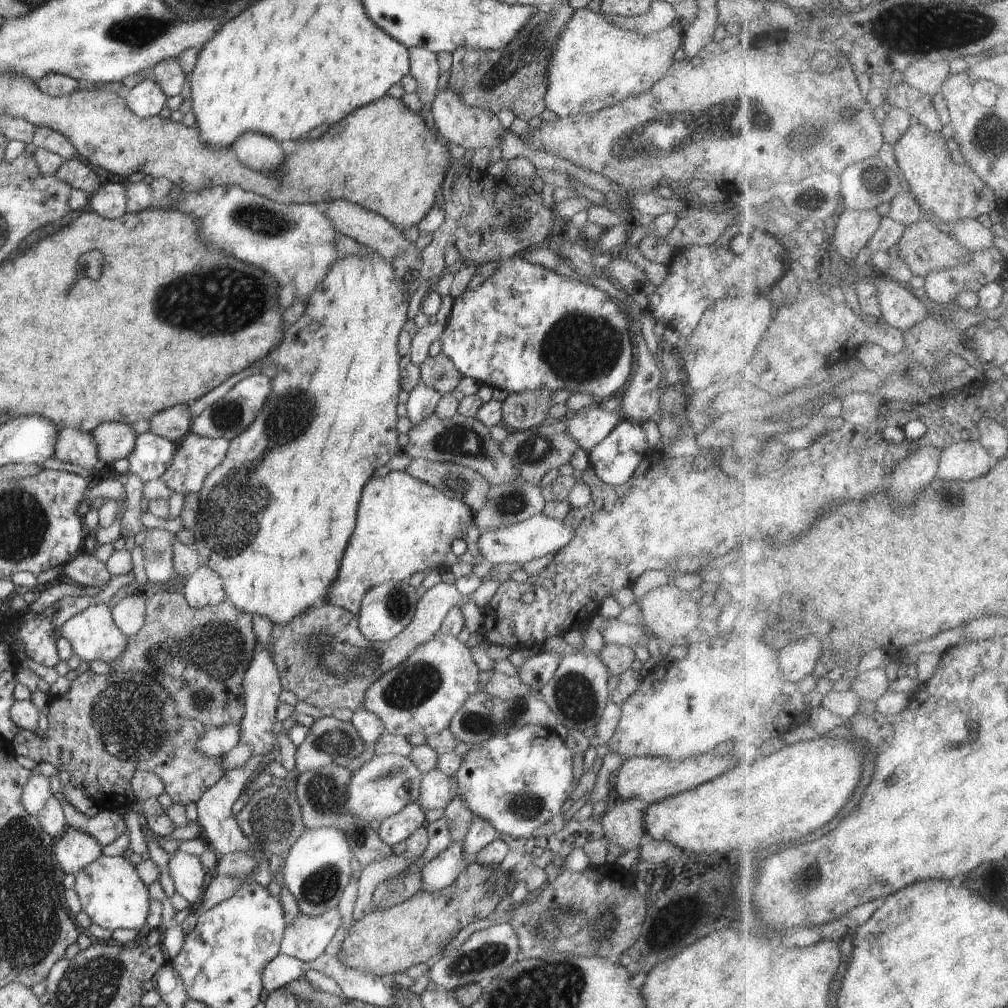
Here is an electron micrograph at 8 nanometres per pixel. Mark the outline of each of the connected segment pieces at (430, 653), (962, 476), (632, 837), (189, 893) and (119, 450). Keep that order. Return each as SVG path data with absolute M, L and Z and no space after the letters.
M437 633L428 642L420 644L404 662L382 674L366 690L360 710L376 714L384 724L385 733L430 737L447 730L458 708L480 692L478 673L468 646L456 636Z
M961 441L943 450L938 476L944 481L974 481L988 475L997 462L981 441Z
M619 799L610 810L598 814L604 835L627 851L637 849L645 831L645 811L649 807L640 800Z
M171 850L170 874L174 880L176 893L183 896L190 906L196 909L203 900L204 876L206 869L196 855L187 854L180 850Z
M122 422L102 424L90 433L98 444L100 461L108 465L128 459L139 436L132 425Z

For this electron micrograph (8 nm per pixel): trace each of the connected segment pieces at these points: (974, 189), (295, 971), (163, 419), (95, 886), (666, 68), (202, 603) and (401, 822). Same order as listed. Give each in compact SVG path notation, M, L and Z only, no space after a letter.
M914 120L905 138L895 145L898 165L909 190L921 203L925 218L952 225L959 219L978 219L999 209L999 197L992 186L968 164L954 162L952 152L942 132L932 131Z
M280 954L265 968L262 974L262 985L269 993L282 989L286 984L305 976L311 970L309 962Z
M177 405L156 414L150 420L149 433L179 444L191 433L193 420L186 405Z
M101 855L88 867L73 874L76 877L74 892L80 897L82 911L93 924L105 929L133 929L140 931L147 924L151 904L149 888L140 879L135 866L126 858Z
M576 9L573 18L557 41L549 63L549 86L545 95L545 108L560 118L594 113L609 108L631 97L641 96L654 87L670 71L674 54L681 47L683 23L672 24L663 30L644 35L626 31L591 9Z
M202 565L183 582L183 594L191 608L218 606L218 604L227 601L222 578L206 566Z
M412 802L397 814L382 820L377 834L386 845L394 848L417 832L418 828L423 826L424 820L426 820L424 810L418 803Z

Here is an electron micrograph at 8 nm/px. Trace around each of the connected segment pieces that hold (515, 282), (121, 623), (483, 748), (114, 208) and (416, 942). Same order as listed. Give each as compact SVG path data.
M518 254L510 258L500 260L501 264L482 282L480 288L476 290L468 289L464 294L454 298L452 312L447 319L444 331L440 336L442 342L442 352L458 370L462 377L472 378L478 385L490 386L494 389L506 390L509 393L520 393L525 391L534 391L537 389L549 389L550 391L568 390L570 393L590 394L596 403L602 404L605 400L613 397L613 394L619 392L626 384L630 372L632 372L632 345L634 337L632 336L632 324L628 322L626 314L612 302L602 290L598 290L590 283L583 280L570 280L558 274L553 269L545 268L541 265L530 263L528 260Z
M145 593L124 596L111 612L114 623L125 636L135 634L142 628L146 619Z
M529 725L528 727L518 729L515 727L509 727L508 730L500 730L500 732L498 732L498 734L494 734L490 740L484 740L484 742L474 744L474 746L472 746L472 750L466 752L462 758L460 768L451 776L452 780L456 778L458 781L458 796L464 800L466 808L468 808L474 816L484 818L486 822L490 822L490 824L492 824L492 826L494 826L494 828L496 828L502 835L506 834L508 838L513 837L514 839L532 837L533 831L544 826L544 824L549 820L552 820L554 816L562 813L564 803L575 790L574 780L577 779L579 771L576 750L569 750L566 747L564 740L562 740L554 730L546 729L537 725Z
M106 182L89 196L87 211L94 212L104 219L116 219L127 213L126 184Z
M470 862L458 879L450 886L438 891L419 891L412 898L388 909L369 910L348 932L347 938L336 956L340 962L349 968L366 973L373 973L378 977L390 979L394 976L403 976L404 972L415 965L429 963L436 954L444 948L471 923L479 919L486 919L488 915L502 902L502 898L513 892L518 873L513 869L504 871L499 865L482 865Z

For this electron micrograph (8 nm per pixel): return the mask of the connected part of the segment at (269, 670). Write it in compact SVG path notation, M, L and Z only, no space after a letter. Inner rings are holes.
M256 636L256 648L254 648L254 656L252 662L242 678L243 696L244 696L244 717L240 724L240 743L250 744L252 746L253 755L270 754L276 748L276 734L274 734L274 723L276 722L276 711L279 707L279 697L282 692L281 682L277 666L274 665L272 655L264 644L258 640Z

